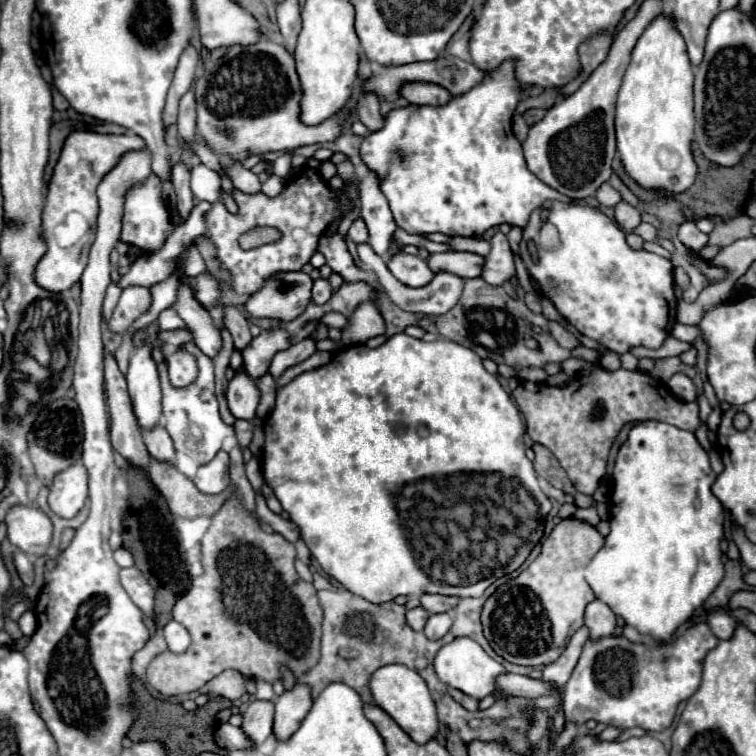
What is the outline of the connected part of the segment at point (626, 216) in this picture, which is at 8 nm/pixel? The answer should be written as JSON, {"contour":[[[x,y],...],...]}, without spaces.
{"contour":[[[618,202],[614,210],[616,210],[616,222],[618,222],[626,232],[632,232],[632,230],[642,222],[638,208],[634,208],[634,206],[628,204],[628,202]]]}

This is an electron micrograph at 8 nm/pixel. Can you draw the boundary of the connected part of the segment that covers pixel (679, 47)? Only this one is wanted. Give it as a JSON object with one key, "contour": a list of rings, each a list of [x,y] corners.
{"contour":[[[660,14],[638,38],[616,102],[618,152],[626,172],[642,188],[684,192],[694,184],[698,168],[690,150],[694,136],[692,82],[684,38],[680,38],[672,16]]]}

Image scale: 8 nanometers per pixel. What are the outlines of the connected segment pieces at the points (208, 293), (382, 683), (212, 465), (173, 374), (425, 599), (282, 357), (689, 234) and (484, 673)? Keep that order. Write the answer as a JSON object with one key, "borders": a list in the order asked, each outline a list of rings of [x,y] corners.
{"borders":[[[[202,274],[202,276],[198,276],[198,278],[188,278],[188,284],[192,286],[196,300],[198,300],[204,308],[218,304],[220,286],[218,286],[218,280],[216,280],[216,278],[212,278],[212,276],[208,276],[208,274]]],[[[402,664],[382,666],[372,674],[370,690],[372,690],[372,698],[374,698],[376,706],[380,706],[414,742],[424,744],[436,736],[436,732],[438,732],[436,708],[434,708],[434,702],[430,698],[428,686],[420,678],[418,672],[414,672]]],[[[220,450],[212,462],[200,466],[196,476],[194,476],[194,484],[204,494],[222,492],[230,484],[230,478],[228,478],[228,452]]],[[[164,346],[164,360],[168,362],[168,374],[170,374],[170,382],[172,386],[188,386],[190,382],[196,380],[196,360],[184,352],[184,350],[174,350],[170,346]]],[[[424,594],[420,600],[422,600],[422,608],[426,608],[430,614],[450,612],[458,604],[458,598],[442,596],[442,594]]],[[[304,338],[296,344],[292,344],[290,348],[278,352],[274,358],[272,358],[272,364],[270,364],[270,374],[274,378],[280,378],[280,374],[294,366],[294,364],[300,364],[304,362],[308,356],[312,356],[316,352],[316,340],[314,338]]],[[[690,220],[690,222],[684,222],[682,224],[682,244],[694,252],[702,250],[706,244],[708,244],[708,236],[704,232],[700,232],[696,228],[696,224]]],[[[454,638],[452,642],[444,644],[438,650],[436,658],[434,658],[434,670],[436,670],[436,676],[440,678],[440,682],[444,682],[444,684],[448,684],[452,688],[462,690],[464,694],[468,694],[468,696],[472,696],[476,700],[482,700],[488,694],[496,694],[494,680],[496,680],[496,676],[506,672],[502,668],[502,664],[492,660],[480,648],[480,644],[476,644],[472,638]]]]}

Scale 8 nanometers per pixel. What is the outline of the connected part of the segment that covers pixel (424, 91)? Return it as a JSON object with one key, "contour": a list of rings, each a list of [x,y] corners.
{"contour":[[[412,82],[402,86],[402,96],[414,106],[444,106],[452,100],[452,94],[438,86],[426,82]]]}

